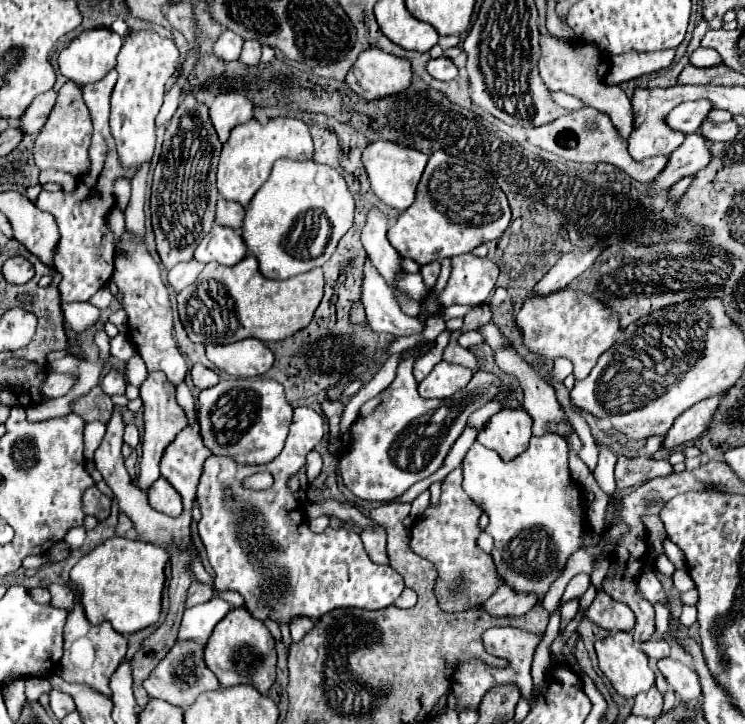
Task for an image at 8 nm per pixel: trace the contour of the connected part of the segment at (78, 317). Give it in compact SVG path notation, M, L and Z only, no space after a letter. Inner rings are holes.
M64 303L62 311L68 327L80 333L90 329L100 319L100 309L94 309L90 303Z

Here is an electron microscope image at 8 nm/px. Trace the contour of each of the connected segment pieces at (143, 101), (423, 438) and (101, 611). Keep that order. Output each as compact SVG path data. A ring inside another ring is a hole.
M140 29L130 31L118 55L118 83L112 91L110 129L118 145L118 155L124 167L140 167L154 153L156 125L154 119L162 107L166 81L176 73L180 51L170 37L162 37L156 31Z
M420 341L418 345L402 351L402 363L398 365L396 379L390 383L386 391L382 391L378 397L370 399L362 405L358 419L352 425L352 449L344 453L340 459L340 475L344 479L344 485L358 497L366 501L392 501L396 495L402 495L408 487L412 487L416 481L422 481L430 477L434 471L440 469L444 463L450 447L460 437L460 433L466 427L466 419L482 405L494 399L500 387L500 379L494 373L478 371L472 377L472 383L468 383L466 389L458 391L450 399L422 399L418 395L418 383L412 375L414 361L426 353L428 341Z
M114 537L84 555L70 571L70 583L78 589L78 603L92 625L110 621L118 633L130 635L154 625L162 611L164 567L168 551L144 541Z

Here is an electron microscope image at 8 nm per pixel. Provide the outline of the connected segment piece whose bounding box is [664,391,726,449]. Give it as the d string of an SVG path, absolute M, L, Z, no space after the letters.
M726 391L708 399L698 401L694 407L690 407L688 411L684 411L676 423L672 425L672 429L666 433L666 443L664 447L668 449L676 449L680 445L684 445L686 441L698 439L710 425L714 413L720 407L720 401L726 397Z

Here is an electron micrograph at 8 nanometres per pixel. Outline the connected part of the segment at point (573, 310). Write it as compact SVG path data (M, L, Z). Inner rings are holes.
M564 287L550 295L530 293L516 315L518 327L522 329L524 343L542 363L550 363L554 357L568 357L573 364L576 380L585 379L598 357L610 349L620 333L618 315L598 301L594 295Z

